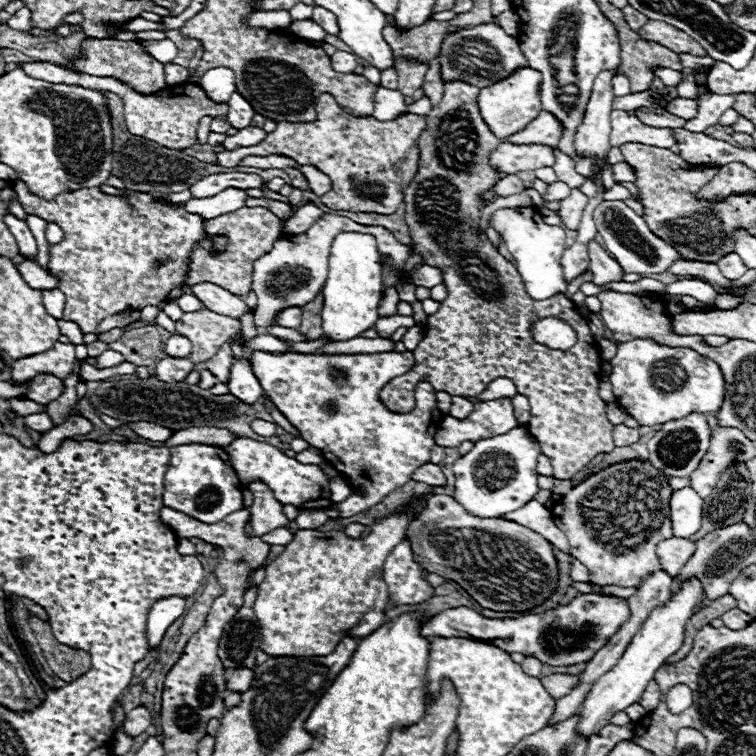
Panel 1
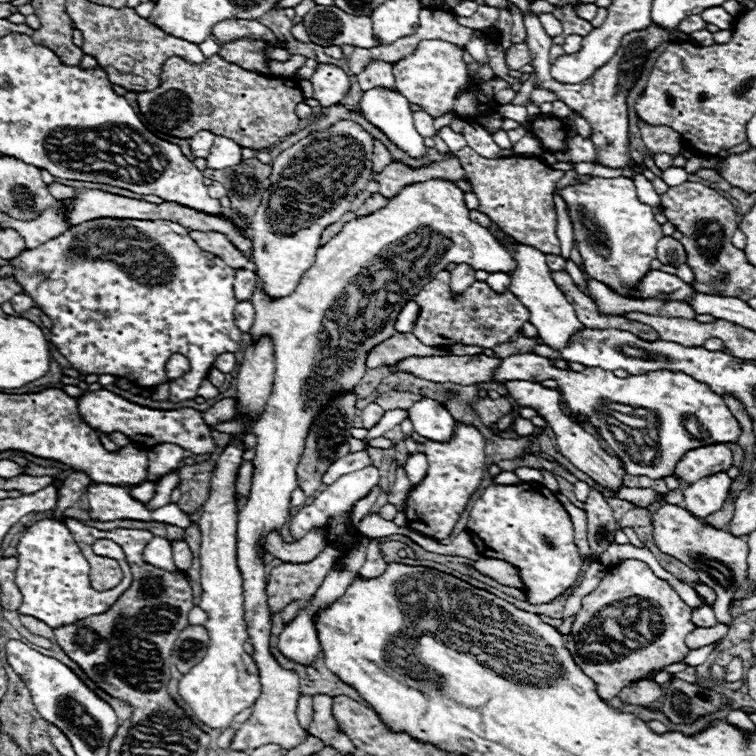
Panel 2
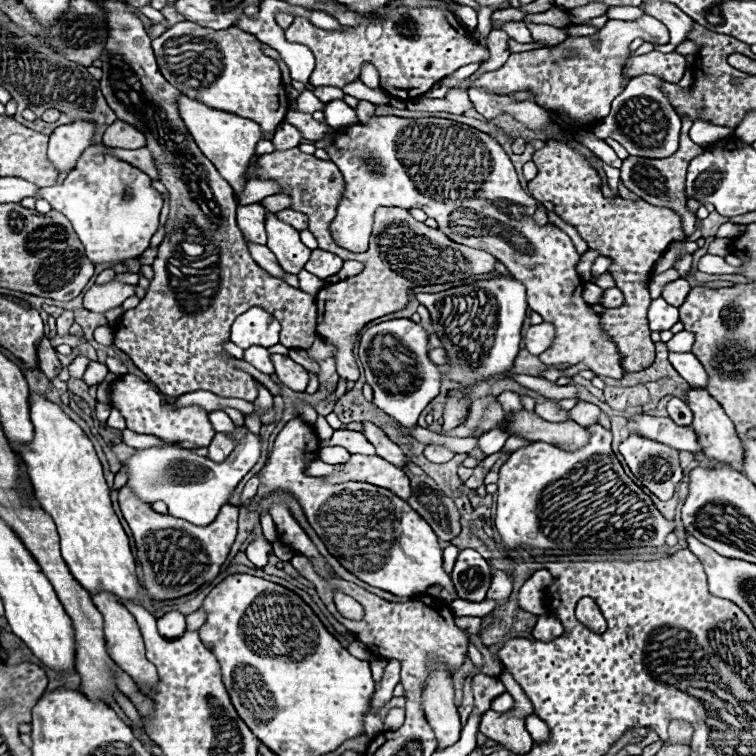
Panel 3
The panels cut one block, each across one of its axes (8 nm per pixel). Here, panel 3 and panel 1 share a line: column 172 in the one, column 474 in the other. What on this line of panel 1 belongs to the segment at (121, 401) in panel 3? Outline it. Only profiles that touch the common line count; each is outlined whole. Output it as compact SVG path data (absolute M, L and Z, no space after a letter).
M508 398L476 402L468 418L458 420L454 416L444 416L436 432L434 442L444 448L456 448L464 440L478 442L484 438L506 434L516 428L518 420L514 418L514 408Z

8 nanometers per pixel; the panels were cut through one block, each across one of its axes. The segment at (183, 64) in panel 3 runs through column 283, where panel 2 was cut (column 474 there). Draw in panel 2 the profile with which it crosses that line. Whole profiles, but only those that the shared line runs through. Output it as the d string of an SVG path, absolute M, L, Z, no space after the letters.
M424 40L408 58L393 65L395 86L408 98L408 102L418 104L432 118L440 118L446 112L452 112L466 120L478 120L480 116L492 114L496 110L496 100L486 96L480 86L470 84L468 64L462 56L464 48L444 40Z

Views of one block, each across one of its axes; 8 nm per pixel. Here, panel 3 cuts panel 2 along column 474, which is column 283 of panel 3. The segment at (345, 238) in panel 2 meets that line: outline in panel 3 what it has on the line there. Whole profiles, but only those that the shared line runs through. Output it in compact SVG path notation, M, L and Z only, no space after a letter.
M268 212L266 218L266 232L268 232L266 246L274 252L282 270L298 274L310 258L310 250L300 242L298 232L292 226L280 222L272 212Z

